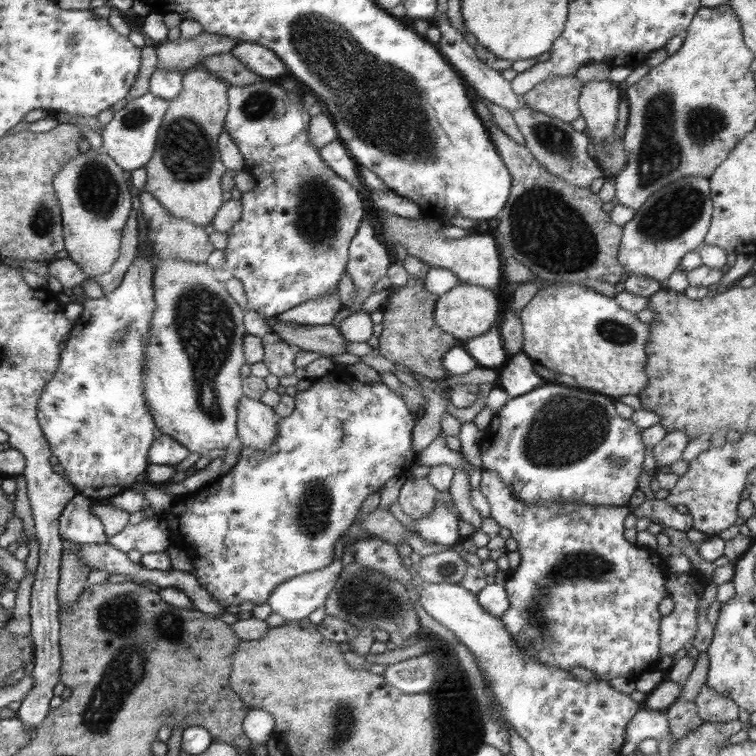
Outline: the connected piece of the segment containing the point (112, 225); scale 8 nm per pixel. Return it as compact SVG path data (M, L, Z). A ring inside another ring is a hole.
M89 148L85 154L77 154L77 157L65 164L65 167L61 167L61 171L52 178L52 185L56 191L56 199L60 202L63 241L67 258L78 266L87 279L93 279L95 276L109 272L115 259L119 256L121 231L129 216L131 204L130 184L128 178L124 176L124 171L101 150Z

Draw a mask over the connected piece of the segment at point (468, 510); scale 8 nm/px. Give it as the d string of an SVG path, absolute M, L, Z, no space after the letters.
M461 469L454 471L448 493L450 500L452 500L452 506L456 507L456 512L458 512L458 517L465 522L469 522L475 528L480 528L481 517L477 510L471 505L470 484L468 479L468 474Z

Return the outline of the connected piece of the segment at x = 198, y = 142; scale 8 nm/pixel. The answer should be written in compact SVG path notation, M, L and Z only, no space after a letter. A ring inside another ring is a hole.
M194 67L186 70L182 75L182 86L179 95L167 102L167 111L161 120L161 127L157 132L157 140L155 151L149 162L143 168L146 171L146 183L142 190L153 195L156 201L168 211L169 215L176 216L179 219L187 219L189 223L196 226L207 226L213 221L220 210L223 202L223 192L221 192L220 178L225 173L226 168L219 162L219 154L217 154L217 134L221 132L223 126L223 118L227 117L227 98L225 96L227 86L219 82L217 78L213 78L211 73L203 72L203 68ZM175 120L187 120L191 124L195 124L197 128L189 128L195 132L183 132L181 128L175 128Z

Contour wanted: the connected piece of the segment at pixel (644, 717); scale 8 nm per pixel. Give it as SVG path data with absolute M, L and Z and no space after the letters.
M646 709L639 710L627 726L624 744L620 750L620 754L625 755L629 754L629 752L634 752L637 744L641 740L645 740L645 738L654 738L656 741L666 738L671 748L676 739L668 731L668 722L665 713L651 712Z

